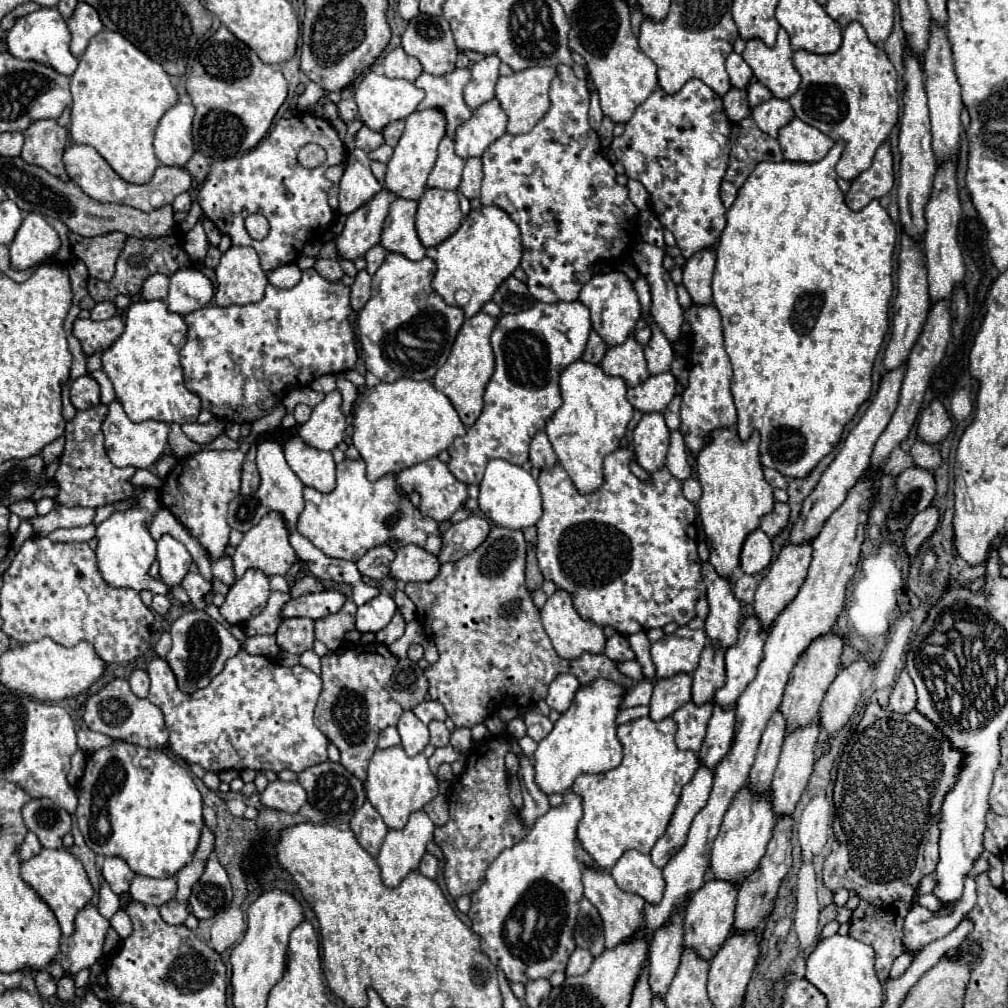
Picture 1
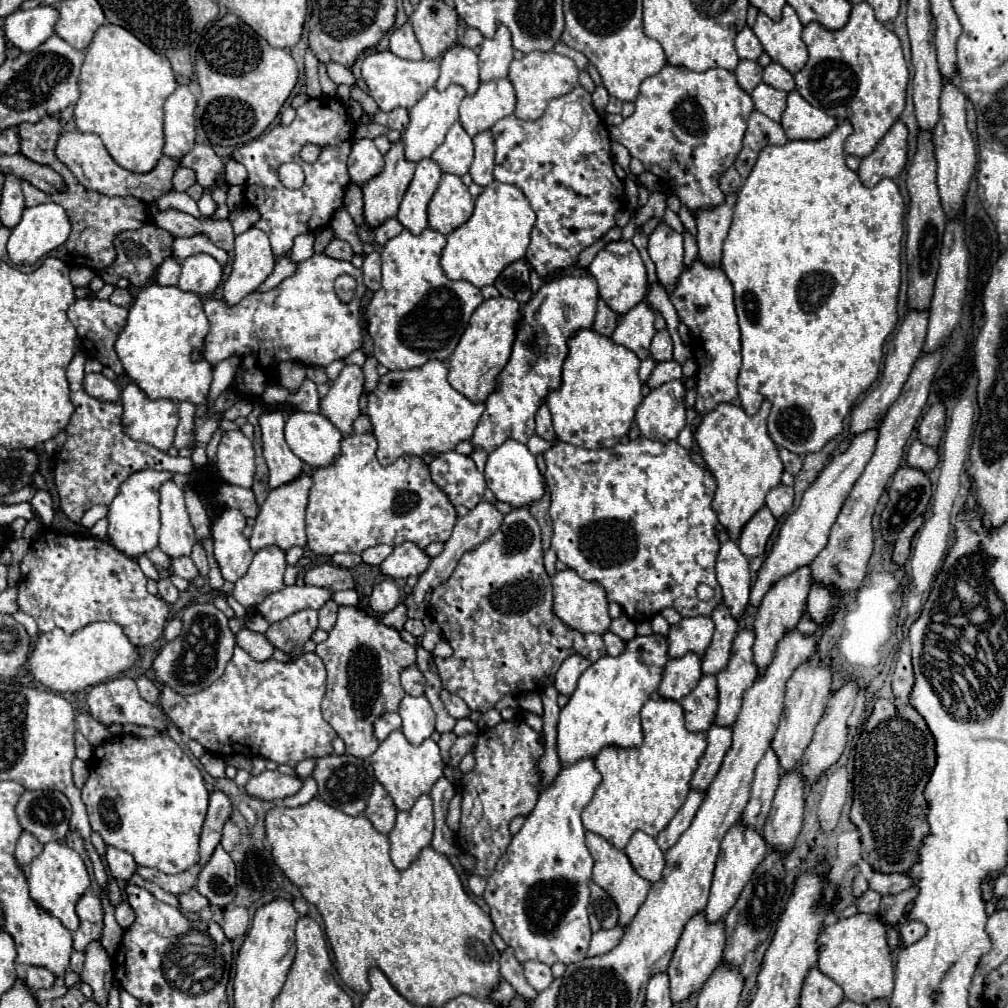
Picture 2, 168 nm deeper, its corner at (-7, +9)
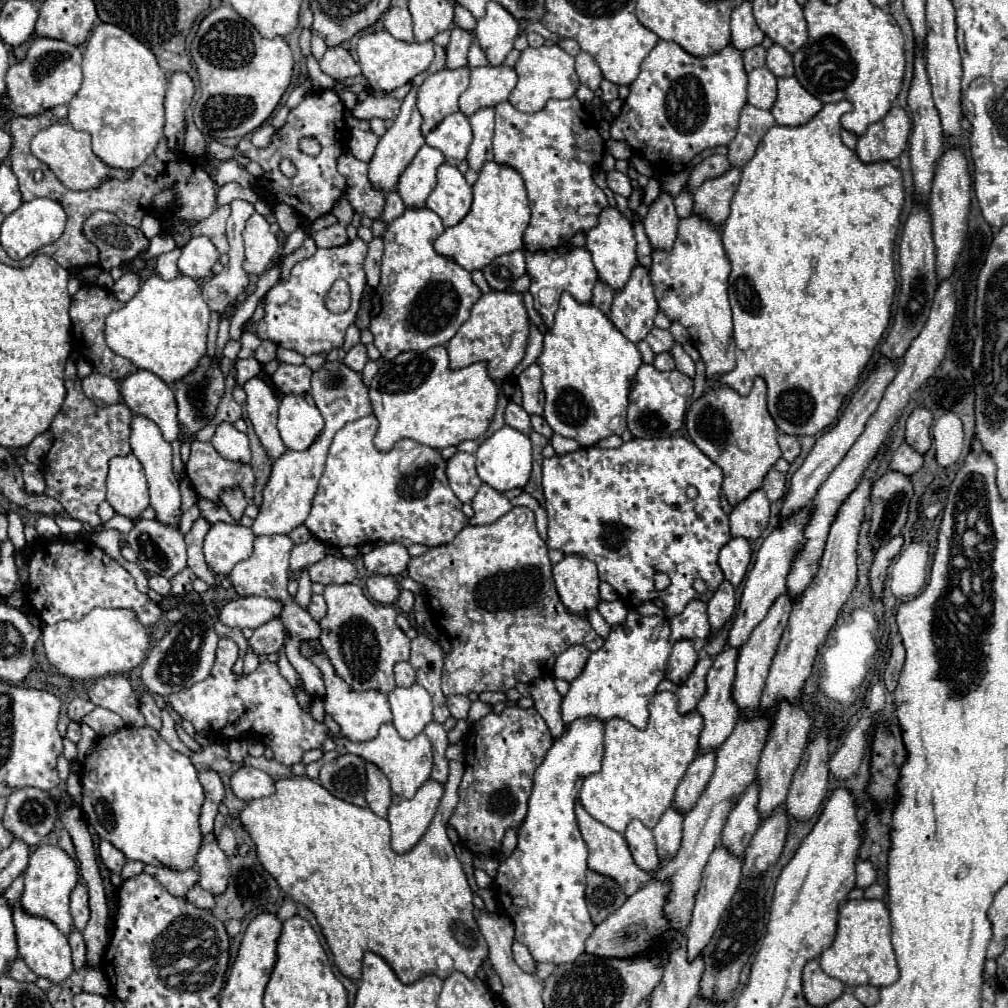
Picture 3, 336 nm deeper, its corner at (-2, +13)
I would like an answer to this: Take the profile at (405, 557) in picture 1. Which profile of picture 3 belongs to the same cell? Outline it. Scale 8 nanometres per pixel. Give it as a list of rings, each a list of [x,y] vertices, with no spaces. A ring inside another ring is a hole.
[[[381,544],[363,556],[365,568],[373,574],[397,576],[407,570],[411,556],[403,544]]]

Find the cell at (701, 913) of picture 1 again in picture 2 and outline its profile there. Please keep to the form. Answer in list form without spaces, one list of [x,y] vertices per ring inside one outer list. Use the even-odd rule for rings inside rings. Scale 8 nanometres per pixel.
[[[704,914],[694,916],[688,920],[680,942],[676,946],[676,952],[672,956],[672,962],[666,970],[670,978],[670,998],[674,1004],[684,1004],[692,994],[700,992],[700,988],[706,984],[710,974],[720,964],[720,952],[724,950],[724,924],[708,924],[704,920]]]

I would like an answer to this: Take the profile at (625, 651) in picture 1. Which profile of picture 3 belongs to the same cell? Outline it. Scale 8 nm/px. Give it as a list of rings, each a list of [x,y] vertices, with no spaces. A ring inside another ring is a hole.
[[[601,600],[599,606],[597,606],[597,610],[599,610],[599,614],[605,618],[605,622],[609,626],[623,624],[623,620],[627,616],[627,608],[625,608],[625,604],[621,600],[615,600],[615,602],[603,602]]]

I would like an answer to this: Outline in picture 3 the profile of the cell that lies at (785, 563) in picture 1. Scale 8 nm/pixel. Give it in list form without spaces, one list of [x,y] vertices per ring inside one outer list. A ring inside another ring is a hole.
[[[783,592],[773,606],[769,608],[767,616],[755,626],[755,630],[751,632],[749,640],[739,648],[739,658],[737,658],[737,676],[735,676],[735,684],[733,684],[733,698],[739,706],[739,710],[747,716],[753,716],[755,708],[759,706],[759,696],[763,692],[763,684],[767,680],[767,672],[771,668],[771,660],[775,656],[775,648],[779,646],[779,636],[783,634],[783,628],[787,626],[789,620],[789,612],[791,612],[793,600],[789,592]]]

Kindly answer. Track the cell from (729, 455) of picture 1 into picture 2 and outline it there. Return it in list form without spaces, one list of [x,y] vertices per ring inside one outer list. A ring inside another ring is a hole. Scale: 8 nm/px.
[[[764,400],[760,410],[754,416],[748,416],[740,406],[722,402],[704,414],[694,432],[694,438],[702,450],[702,458],[718,484],[712,508],[718,514],[720,524],[726,526],[732,540],[738,540],[742,526],[764,506],[768,490],[780,484],[782,460],[778,456],[778,446],[772,442],[766,428],[770,406],[772,404]]]

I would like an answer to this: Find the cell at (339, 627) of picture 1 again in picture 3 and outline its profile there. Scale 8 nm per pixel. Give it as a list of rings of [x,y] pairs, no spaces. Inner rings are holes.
[[[313,594],[311,598],[311,604],[309,604],[309,610],[307,610],[317,622],[327,614],[327,604],[325,604],[325,598],[319,596],[319,594]]]

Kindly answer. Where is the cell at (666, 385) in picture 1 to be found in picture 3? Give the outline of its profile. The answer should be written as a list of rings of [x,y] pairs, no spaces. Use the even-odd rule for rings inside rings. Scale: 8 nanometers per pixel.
[[[669,352],[657,354],[653,364],[655,364],[655,368],[659,368],[659,370],[675,370],[675,362],[673,362],[673,358],[671,358]]]

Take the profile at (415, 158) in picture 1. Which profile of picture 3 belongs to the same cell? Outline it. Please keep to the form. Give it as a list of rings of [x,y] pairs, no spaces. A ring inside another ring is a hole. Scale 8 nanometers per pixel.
[[[469,68],[439,70],[429,74],[417,92],[417,110],[423,116],[421,134],[427,136],[443,116],[459,110],[457,98],[469,84]]]

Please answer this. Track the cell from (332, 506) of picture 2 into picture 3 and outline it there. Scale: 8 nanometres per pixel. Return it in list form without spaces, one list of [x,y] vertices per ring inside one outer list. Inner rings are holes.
[[[365,416],[345,424],[335,434],[305,526],[317,540],[337,548],[361,546],[365,542],[399,542],[403,546],[441,546],[451,542],[467,524],[467,516],[461,512],[461,502],[447,484],[445,460],[441,458],[439,450],[405,438],[397,442],[393,450],[379,452],[373,446],[375,432],[377,418]]]

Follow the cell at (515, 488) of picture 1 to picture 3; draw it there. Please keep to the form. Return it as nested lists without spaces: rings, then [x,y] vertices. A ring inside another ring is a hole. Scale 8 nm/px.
[[[503,426],[493,436],[489,436],[485,442],[481,442],[477,450],[477,474],[479,478],[495,488],[497,492],[507,492],[513,488],[525,488],[531,476],[531,442],[529,436],[517,432],[511,426]]]

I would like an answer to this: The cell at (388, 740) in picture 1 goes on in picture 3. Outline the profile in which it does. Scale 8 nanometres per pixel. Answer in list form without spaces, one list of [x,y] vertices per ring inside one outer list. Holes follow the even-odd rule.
[[[317,640],[311,642],[313,650],[317,652],[315,656],[311,656],[311,660],[321,668],[323,672],[323,680],[325,680],[325,688],[327,694],[323,698],[325,704],[325,712],[331,714],[335,718],[335,722],[341,726],[341,732],[351,740],[351,742],[365,742],[365,740],[373,740],[379,732],[379,726],[385,722],[391,722],[391,708],[387,704],[387,696],[381,692],[351,692],[347,688],[347,684],[333,672],[333,666],[329,662],[329,658],[325,654],[321,654],[321,646]]]

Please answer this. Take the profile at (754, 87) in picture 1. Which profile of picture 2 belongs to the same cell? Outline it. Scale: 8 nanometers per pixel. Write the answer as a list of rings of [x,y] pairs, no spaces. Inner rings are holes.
[[[770,62],[764,68],[764,76],[762,78],[772,88],[778,88],[778,90],[784,90],[784,92],[792,92],[794,90],[794,76],[778,62]]]

